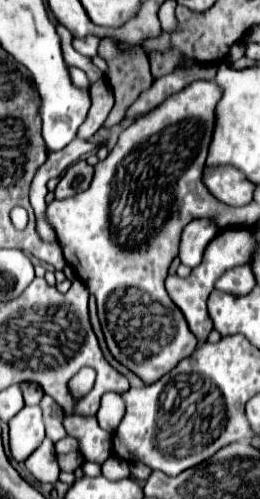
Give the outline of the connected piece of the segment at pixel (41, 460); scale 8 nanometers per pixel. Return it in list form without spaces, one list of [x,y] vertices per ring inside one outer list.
[[[43,439],[43,443],[37,447],[37,451],[33,451],[29,455],[25,465],[33,473],[33,477],[39,479],[41,483],[55,483],[59,479],[55,443],[51,439]]]

